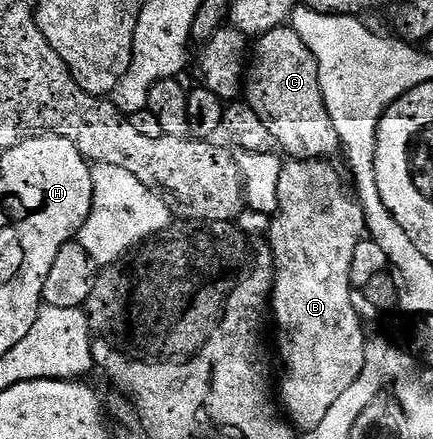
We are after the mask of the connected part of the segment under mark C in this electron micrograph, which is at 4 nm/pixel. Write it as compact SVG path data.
M282 25L258 36L249 55L243 97L288 158L316 159L326 146L338 148L331 115L325 109L321 93L316 58L294 27Z

